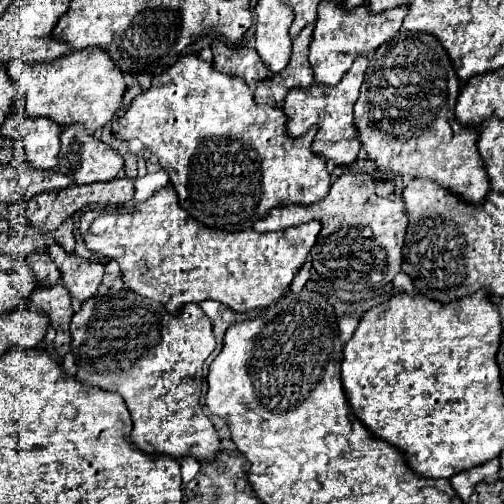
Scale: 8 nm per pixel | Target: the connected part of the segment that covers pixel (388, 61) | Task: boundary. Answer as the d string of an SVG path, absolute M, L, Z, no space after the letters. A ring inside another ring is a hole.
M403 28L391 38L387 40L385 44L381 44L381 48L377 48L377 52L369 58L369 68L365 72L365 80L363 80L363 86L361 86L361 96L355 104L355 124L359 128L359 140L363 144L363 148L369 152L369 158L371 162L375 164L377 170L381 172L397 172L401 176L407 176L407 178L429 178L429 180L435 180L439 182L441 186L449 188L451 192L459 194L465 202L469 204L481 204L489 192L489 176L485 172L485 162L477 150L477 140L479 140L479 130L473 128L473 126L465 126L465 124L459 124L459 120L455 118L455 104L457 104L457 96L461 92L461 82L459 82L459 76L457 76L457 70L451 62L451 58L447 56L445 48L441 48L441 42L427 34L427 32L405 32Z

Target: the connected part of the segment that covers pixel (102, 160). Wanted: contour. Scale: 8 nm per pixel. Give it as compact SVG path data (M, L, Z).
M71 124L61 132L61 152L59 152L59 164L57 170L65 172L67 176L73 176L75 184L93 184L93 182L107 182L123 174L125 162L123 156L119 156L111 146L95 138L91 132L85 130L81 124Z

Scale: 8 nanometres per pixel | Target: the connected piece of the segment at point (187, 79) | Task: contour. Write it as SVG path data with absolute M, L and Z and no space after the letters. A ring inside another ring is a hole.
M189 54L189 56L183 56L181 60L177 60L177 64L173 64L167 72L159 74L155 80L167 80L165 84L159 84L159 82L153 82L153 86L139 94L131 106L127 108L127 112L113 120L111 128L113 128L113 136L115 138L121 138L121 140L141 140L145 142L145 148L151 150L151 154L155 154L159 158L159 164L163 168L167 168L169 172L169 178L179 194L179 200L181 200L181 206L193 216L197 218L199 222L207 224L207 226L213 226L213 228L221 228L221 230L227 230L227 232L239 232L239 230L249 230L253 228L253 224L257 220L261 220L261 216L265 216L265 212L269 212L271 208L275 206L281 206L281 204L313 204L321 198L327 196L329 192L329 186L331 186L331 174L327 170L327 160L319 158L313 150L311 150L311 142L317 134L317 128L309 128L307 134L299 136L299 138L289 138L287 132L285 132L285 124L287 124L287 116L283 112L281 106L277 104L257 104L255 98L253 98L253 90L247 86L247 82L239 76L229 76L229 74L223 74L223 72L217 72L213 68L213 62L209 60L203 60L201 56L195 56L195 54Z

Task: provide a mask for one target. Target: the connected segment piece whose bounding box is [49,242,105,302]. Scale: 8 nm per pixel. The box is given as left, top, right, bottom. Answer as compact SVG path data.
M57 242L49 246L49 252L57 262L63 284L69 288L73 298L83 302L97 292L105 274L105 264L101 260L85 260L77 254L67 254Z

